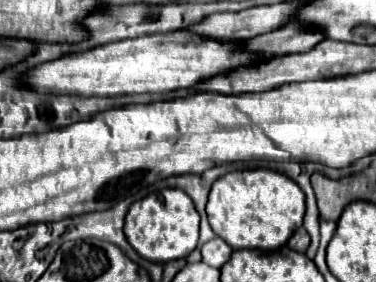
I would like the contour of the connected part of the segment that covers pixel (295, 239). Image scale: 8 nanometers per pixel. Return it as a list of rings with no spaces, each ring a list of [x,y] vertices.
[[[298,228],[292,234],[292,238],[288,240],[288,248],[296,250],[296,252],[304,252],[308,248],[308,244],[310,244],[310,236],[308,236],[308,232],[304,228]]]

